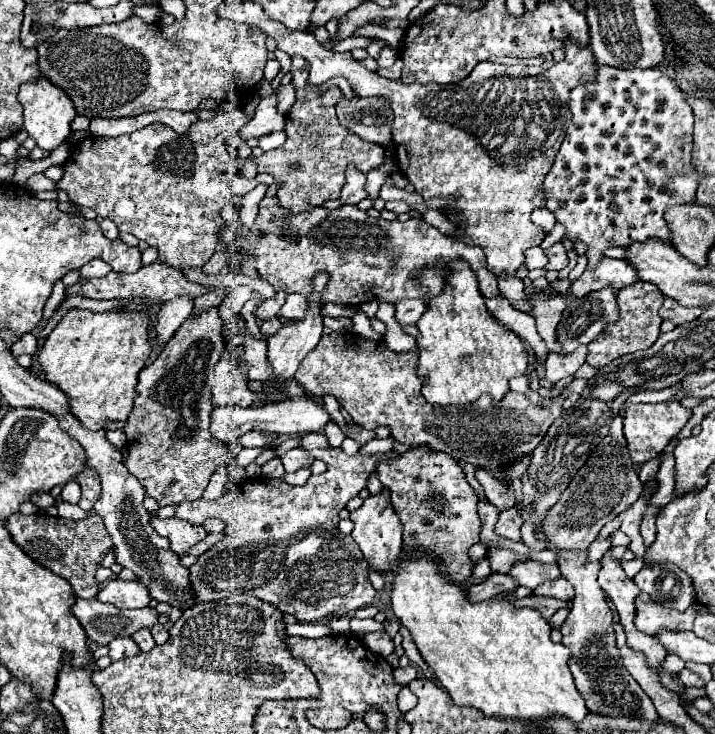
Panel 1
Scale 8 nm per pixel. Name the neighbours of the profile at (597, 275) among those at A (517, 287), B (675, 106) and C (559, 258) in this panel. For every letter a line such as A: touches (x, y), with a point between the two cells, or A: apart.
A: apart
B: touches (596, 265)
C: apart

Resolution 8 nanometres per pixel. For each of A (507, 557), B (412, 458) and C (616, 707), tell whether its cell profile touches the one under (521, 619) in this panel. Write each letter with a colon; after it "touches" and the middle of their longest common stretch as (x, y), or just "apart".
A: apart
B: touches (436, 562)
C: touches (573, 678)

